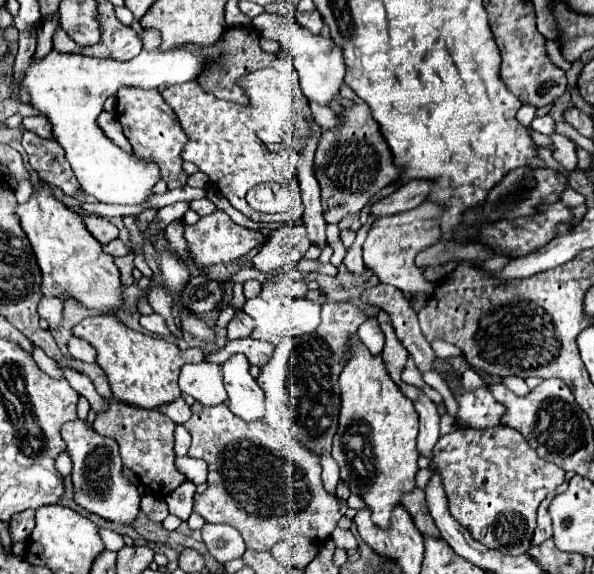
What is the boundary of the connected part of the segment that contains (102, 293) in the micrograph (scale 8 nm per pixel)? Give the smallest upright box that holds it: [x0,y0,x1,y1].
[16,179,120,311]

